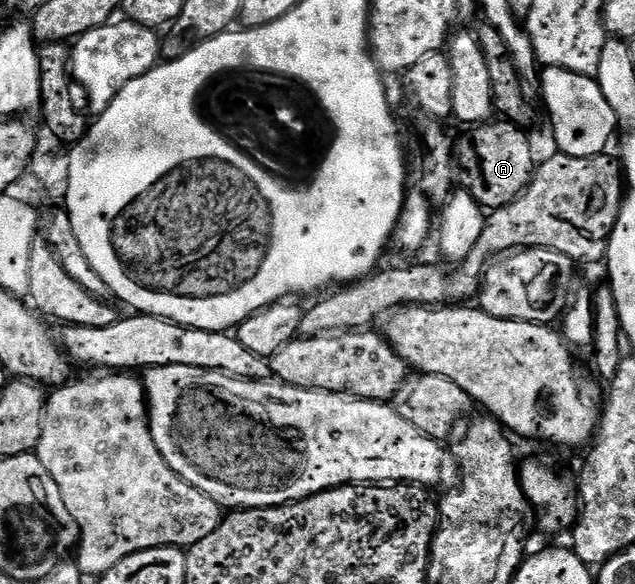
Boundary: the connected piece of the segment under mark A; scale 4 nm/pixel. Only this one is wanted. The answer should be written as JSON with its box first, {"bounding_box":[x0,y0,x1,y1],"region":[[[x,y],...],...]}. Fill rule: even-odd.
{"bounding_box":[457,120,537,211],"region":[[[492,120],[474,127],[471,143],[457,150],[457,178],[462,189],[468,190],[479,205],[488,211],[499,210],[517,200],[517,196],[531,182],[537,157],[531,147],[528,131],[506,120]]]}

